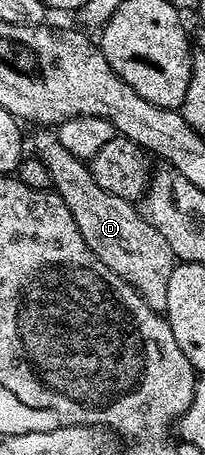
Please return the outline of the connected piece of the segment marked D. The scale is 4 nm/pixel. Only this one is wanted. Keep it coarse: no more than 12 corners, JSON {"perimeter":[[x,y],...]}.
{"perimeter":[[42,128],[33,153],[84,244],[151,310],[176,259],[131,199]]}

